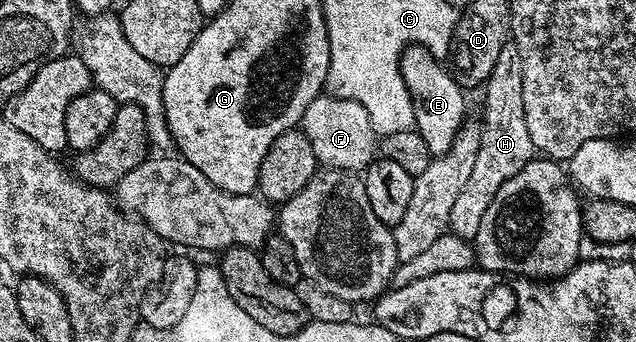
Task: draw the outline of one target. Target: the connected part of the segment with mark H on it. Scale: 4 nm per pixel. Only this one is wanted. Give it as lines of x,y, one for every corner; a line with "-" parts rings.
509,43
502,47
502,55
498,55
498,63
494,63
494,71
483,86
483,93
484,119
479,122
481,146
475,156
470,179
459,192
448,221
451,232
465,239
474,239
478,235
482,215
486,215
486,207
494,203
498,187
502,187
506,179
518,175
518,171
522,171
522,167
526,167
526,163
534,157
530,131
526,131
526,115
522,107
522,59
518,59
515,45

